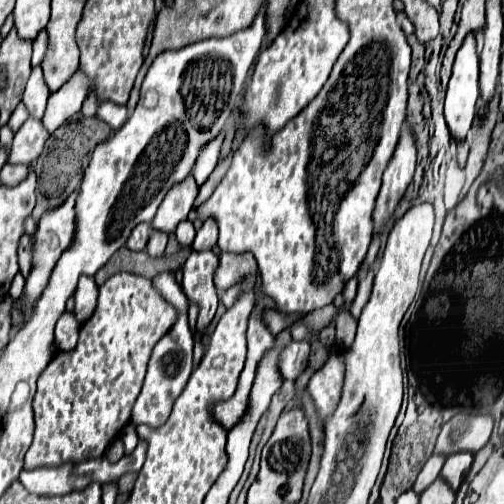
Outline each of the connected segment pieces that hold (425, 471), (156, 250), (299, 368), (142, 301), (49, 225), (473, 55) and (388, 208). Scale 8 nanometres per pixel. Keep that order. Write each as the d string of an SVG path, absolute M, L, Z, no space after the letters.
M437 453L429 457L429 461L423 465L423 469L421 469L421 473L419 473L419 477L417 477L415 485L413 485L415 493L423 493L439 477L445 459L447 459L445 455L437 455Z
M153 231L151 239L149 239L149 243L147 243L147 253L149 253L149 257L153 257L153 259L161 257L163 251L165 251L165 245L167 245L167 235L163 235L163 233L159 233L159 231Z
M293 341L287 343L283 349L281 349L281 355L279 355L279 373L283 379L297 379L305 367L307 367L307 357L310 354L310 343L306 341Z
M127 273L111 275L99 287L95 313L81 325L77 347L69 353L57 353L37 379L35 439L24 457L24 467L101 457L129 423L151 351L175 321L175 307L157 293L151 279Z
M71 193L69 199L63 203L63 207L57 207L57 211L47 211L37 225L37 231L33 235L33 271L31 271L29 279L25 281L25 291L23 291L23 301L25 301L29 311L33 309L39 295L43 293L43 287L47 285L47 279L49 279L55 263L59 261L61 253L73 243L73 235L75 235L75 199L77 199L77 195Z
M469 35L459 49L453 65L453 75L449 81L447 89L447 99L445 99L445 123L449 127L451 139L453 141L465 141L471 123L475 119L475 103L479 97L479 57L477 57L477 37Z
M403 125L397 149L383 173L383 187L377 197L377 207L375 207L375 215L373 215L377 233L385 229L397 203L401 201L405 189L409 187L409 183L413 179L413 171L415 171L415 157L417 157L415 135L413 135L411 127Z

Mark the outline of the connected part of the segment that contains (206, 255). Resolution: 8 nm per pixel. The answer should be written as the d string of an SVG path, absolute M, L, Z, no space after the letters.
M193 251L183 267L183 291L189 301L199 305L199 319L197 319L197 333L211 323L215 317L219 297L213 285L213 273L219 265L219 257L215 251Z

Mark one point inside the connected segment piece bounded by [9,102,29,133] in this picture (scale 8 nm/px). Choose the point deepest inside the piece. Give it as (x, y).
(19, 115)

